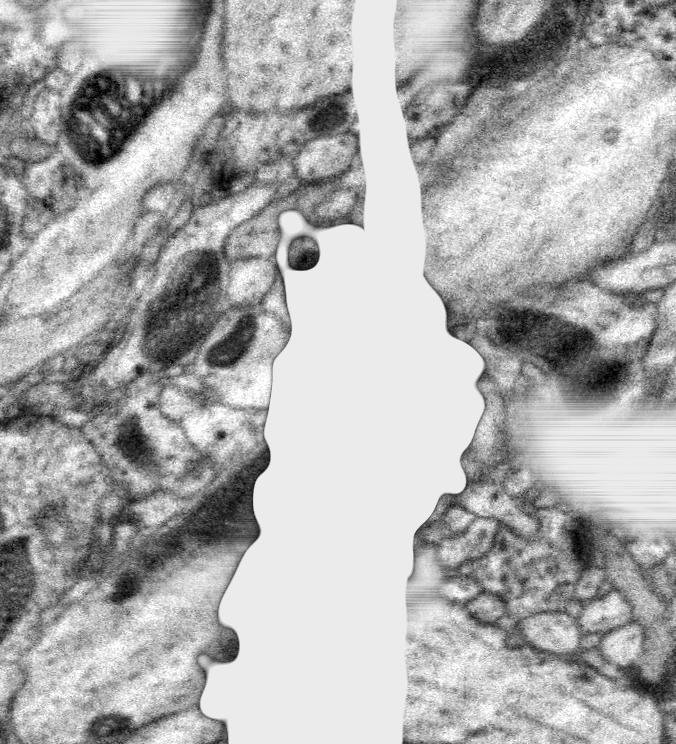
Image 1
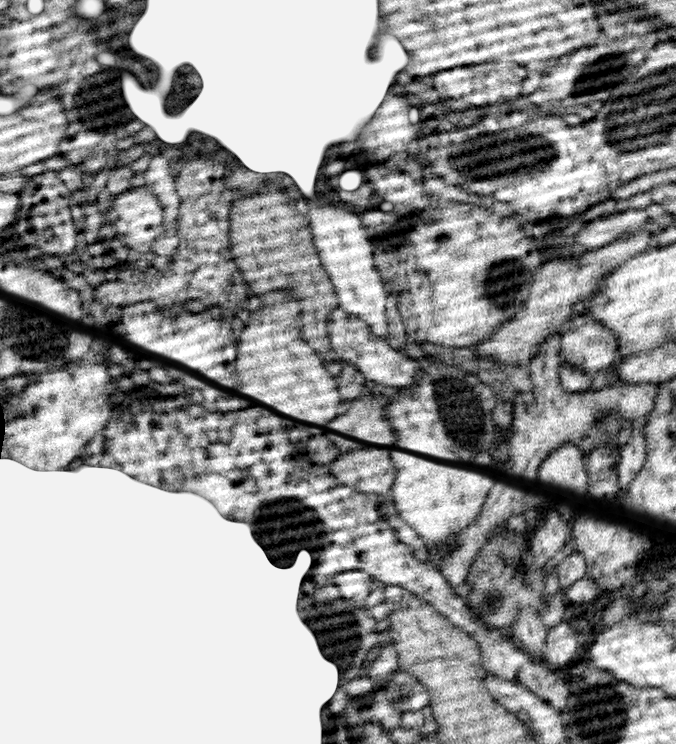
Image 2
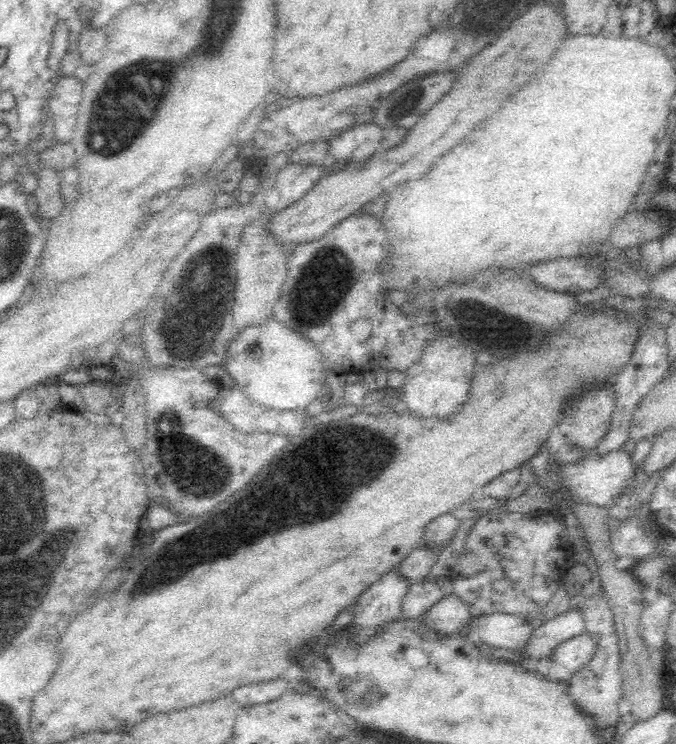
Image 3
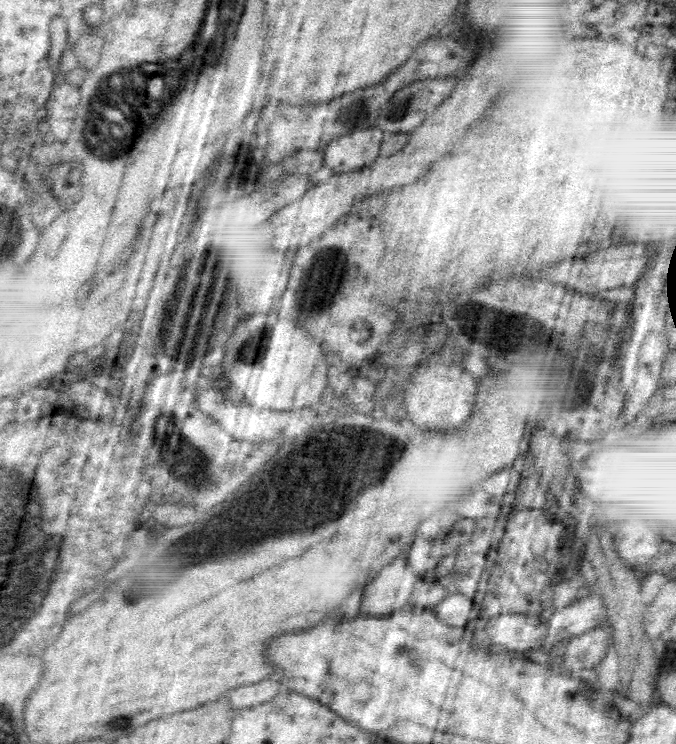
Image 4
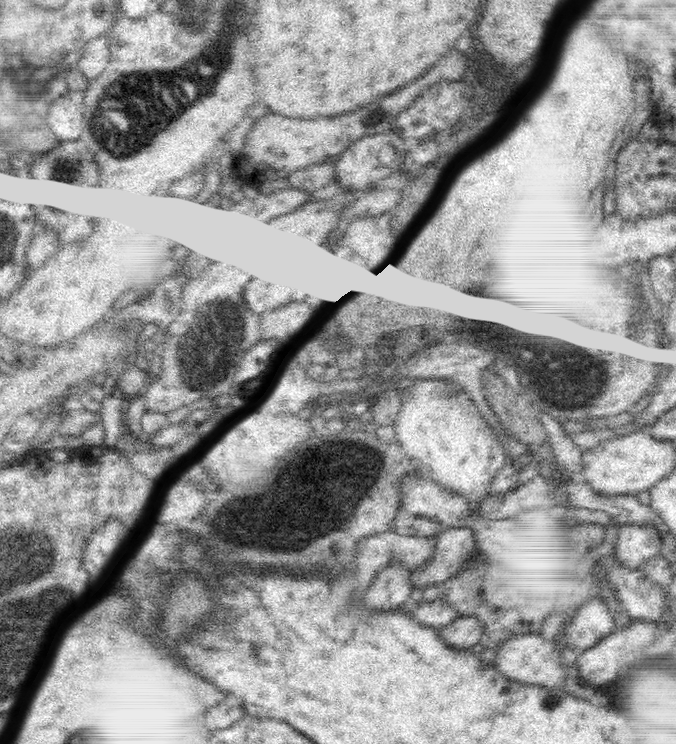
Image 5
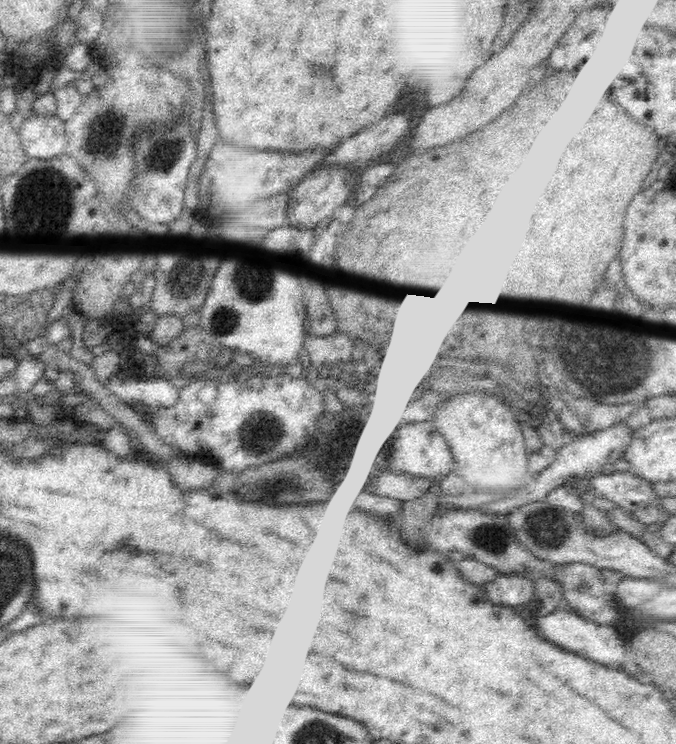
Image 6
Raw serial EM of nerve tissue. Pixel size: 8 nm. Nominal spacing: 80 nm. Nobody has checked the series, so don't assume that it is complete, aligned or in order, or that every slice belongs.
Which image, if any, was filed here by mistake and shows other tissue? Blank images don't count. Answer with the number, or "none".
2

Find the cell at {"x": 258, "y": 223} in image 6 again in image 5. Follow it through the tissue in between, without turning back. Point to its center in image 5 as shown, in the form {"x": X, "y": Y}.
{"x": 314, "y": 177}

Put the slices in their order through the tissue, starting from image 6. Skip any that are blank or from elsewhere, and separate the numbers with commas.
6, 5, 1, 4, 3

